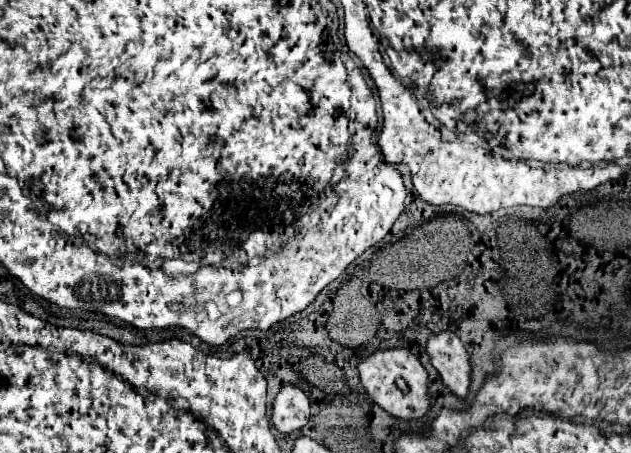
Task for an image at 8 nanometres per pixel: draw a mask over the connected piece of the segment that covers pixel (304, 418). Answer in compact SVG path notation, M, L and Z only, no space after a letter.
M292 383L282 385L278 391L274 405L272 405L272 425L284 433L290 435L294 431L300 431L310 419L310 401L306 393Z

